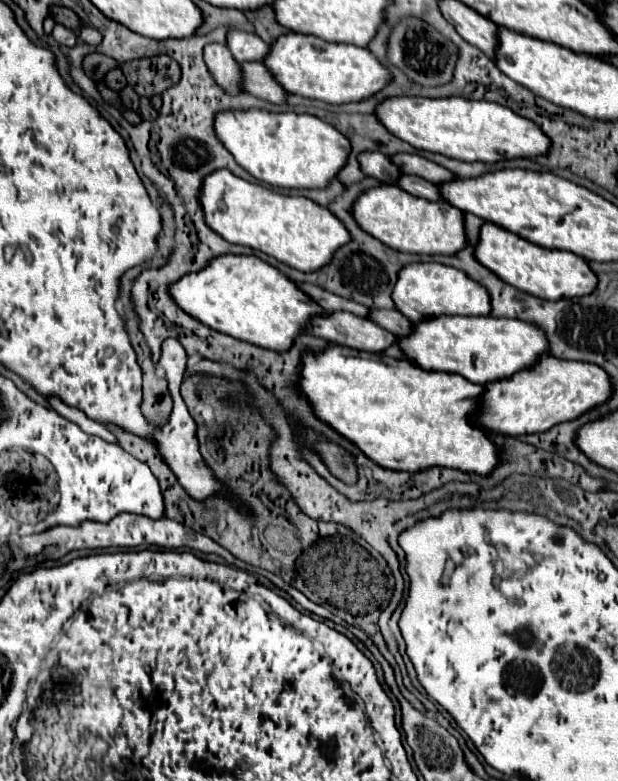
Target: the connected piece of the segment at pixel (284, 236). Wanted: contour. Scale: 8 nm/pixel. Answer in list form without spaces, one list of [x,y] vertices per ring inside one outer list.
[[[227,169],[213,171],[205,177],[201,205],[207,225],[223,239],[263,251],[299,271],[317,271],[329,265],[333,253],[351,241],[345,225],[333,213],[329,213],[327,207],[317,205],[307,197],[269,191],[267,187],[249,183]]]

